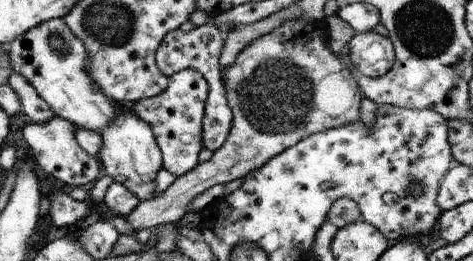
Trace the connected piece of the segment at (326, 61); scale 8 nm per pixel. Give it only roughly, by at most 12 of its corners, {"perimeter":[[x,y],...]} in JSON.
{"perimeter":[[289,19],[223,68],[224,145],[127,215],[176,224],[198,194],[361,121],[323,22]]}

